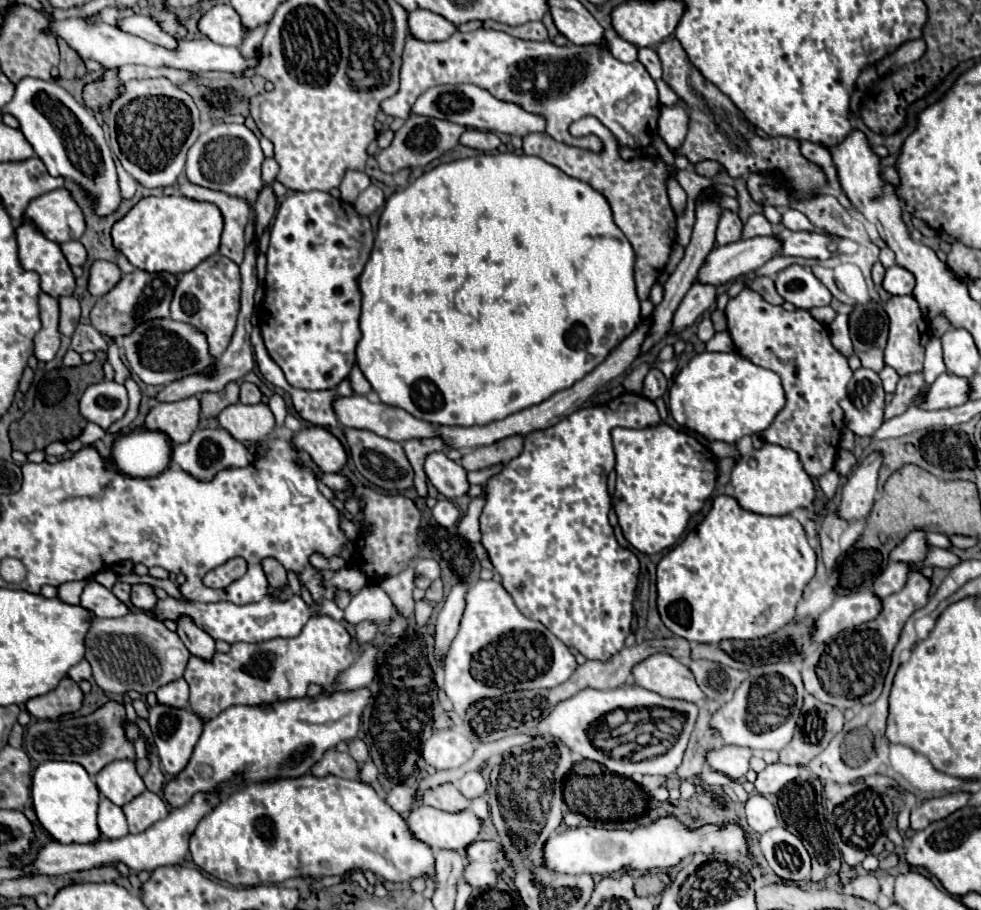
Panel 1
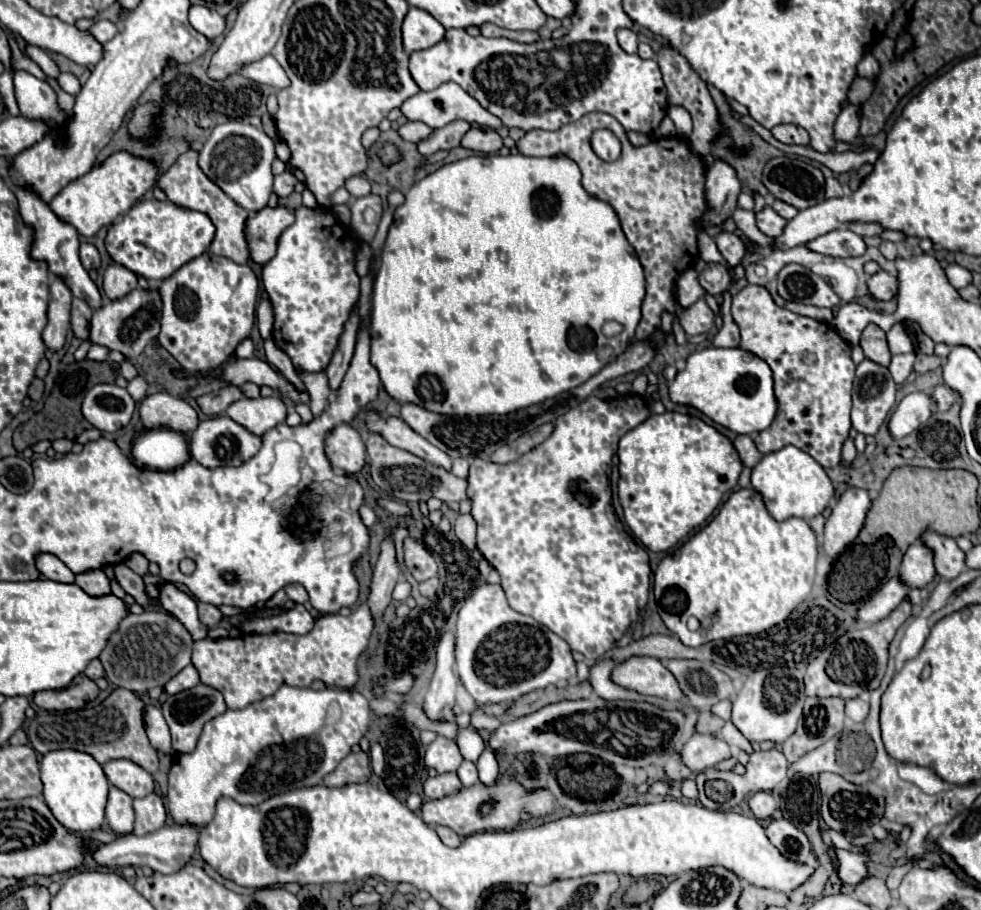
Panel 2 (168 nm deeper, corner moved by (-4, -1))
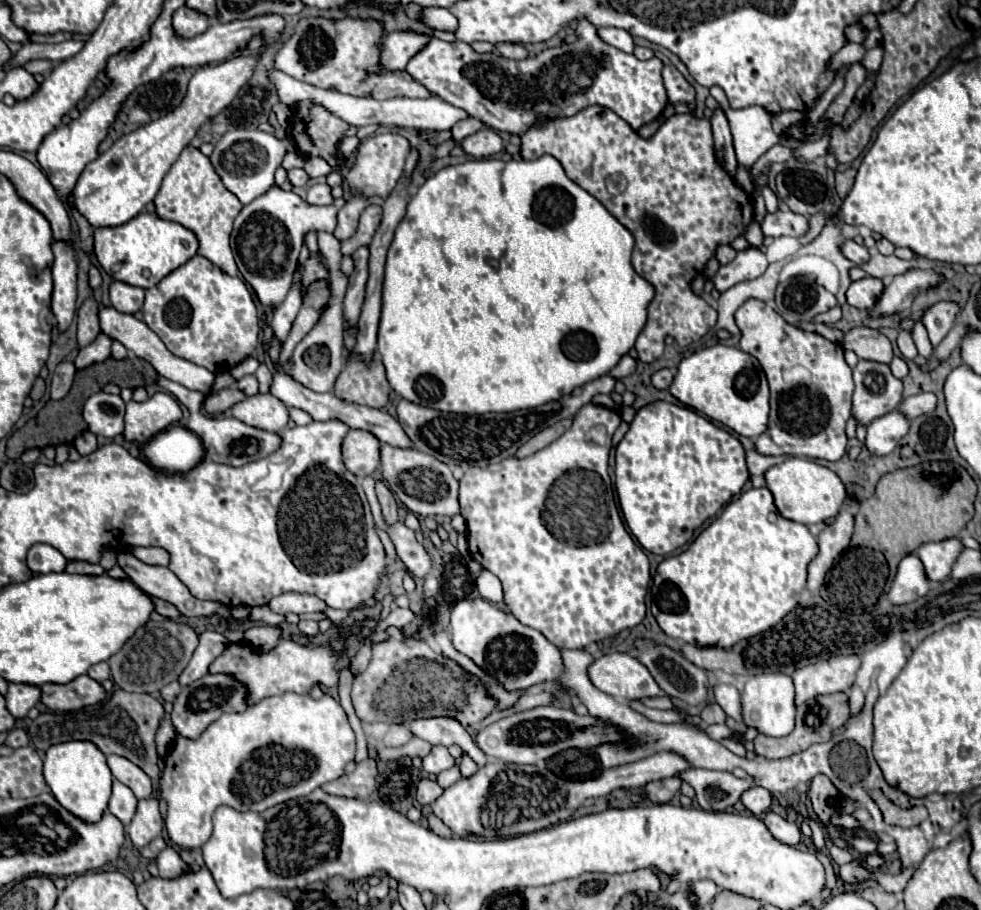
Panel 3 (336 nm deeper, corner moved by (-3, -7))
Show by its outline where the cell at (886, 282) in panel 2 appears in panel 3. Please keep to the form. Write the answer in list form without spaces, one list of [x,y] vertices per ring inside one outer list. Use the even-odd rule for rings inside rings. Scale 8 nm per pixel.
[[[867,276],[863,280],[857,280],[847,290],[847,302],[855,308],[873,308],[875,302],[883,294],[883,282],[879,278]]]

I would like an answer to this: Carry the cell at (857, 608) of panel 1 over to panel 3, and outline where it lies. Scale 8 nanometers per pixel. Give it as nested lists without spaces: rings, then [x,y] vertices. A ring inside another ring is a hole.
[[[915,554],[905,556],[899,564],[893,586],[887,594],[889,602],[895,606],[911,604],[923,598],[927,592],[929,592],[929,580],[923,572],[923,564],[919,564],[919,558]]]

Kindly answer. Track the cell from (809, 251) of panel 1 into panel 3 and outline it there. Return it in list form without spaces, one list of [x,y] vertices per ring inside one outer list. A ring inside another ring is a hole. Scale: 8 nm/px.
[[[845,240],[845,242],[839,246],[839,250],[841,250],[841,254],[843,254],[847,260],[855,262],[857,266],[861,266],[863,262],[869,260],[869,252],[867,252],[867,248],[861,246],[861,244],[857,244],[855,240]]]

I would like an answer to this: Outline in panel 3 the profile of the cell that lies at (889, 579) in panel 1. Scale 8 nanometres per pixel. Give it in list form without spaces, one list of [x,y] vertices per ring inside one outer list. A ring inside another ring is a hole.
[[[951,538],[951,540],[943,540],[943,542],[921,544],[915,550],[915,556],[921,560],[921,564],[925,568],[925,576],[933,582],[941,582],[941,580],[949,578],[951,566],[957,560],[959,552],[961,552],[961,540]]]

